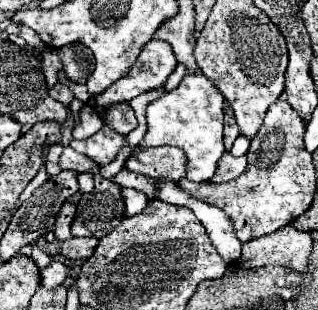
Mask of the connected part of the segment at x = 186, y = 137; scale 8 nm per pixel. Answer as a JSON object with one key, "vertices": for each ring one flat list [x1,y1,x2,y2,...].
{"vertices":[[203,73,185,75,185,79,179,83,177,89,165,93,157,101,147,105,147,133,143,141,133,147,133,153,139,153,147,147,159,147,159,145,173,145,185,151,187,155,187,173,185,177,193,183,205,183,209,181,215,171,221,155,225,153,223,147,223,103,225,99]]}

